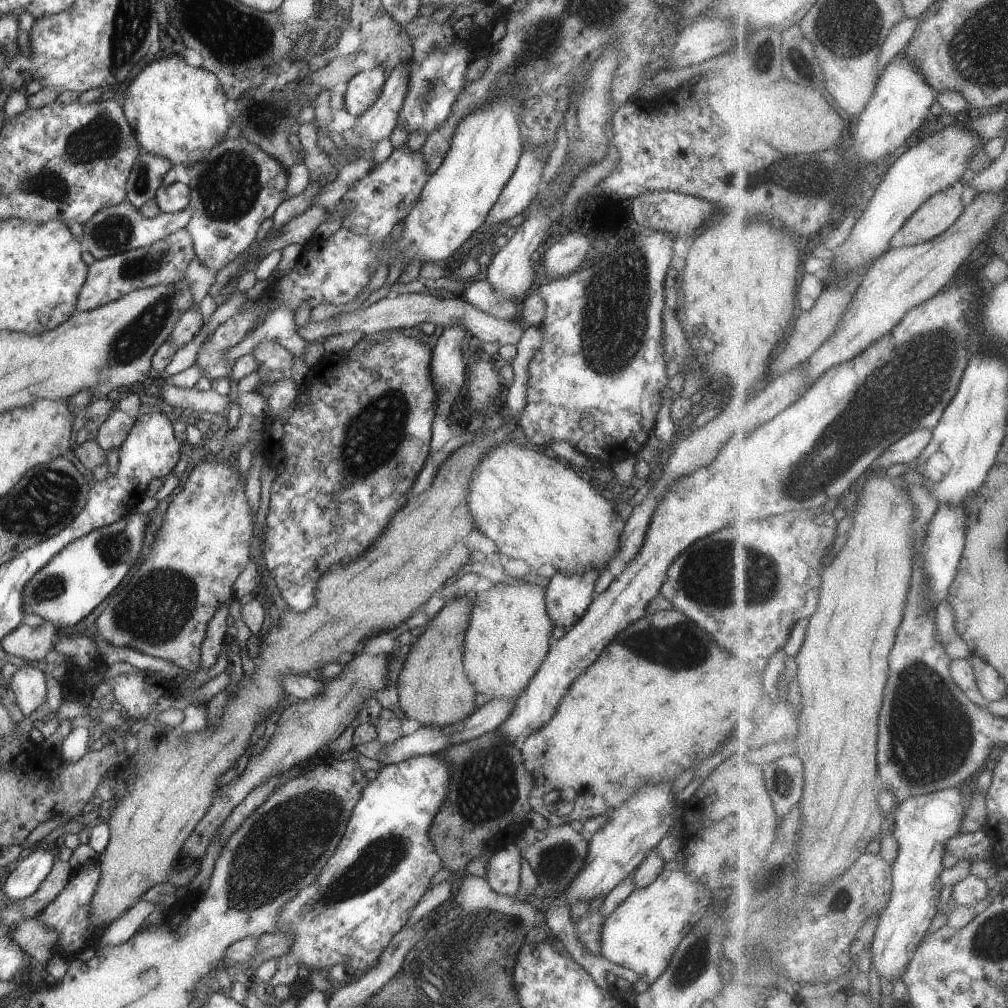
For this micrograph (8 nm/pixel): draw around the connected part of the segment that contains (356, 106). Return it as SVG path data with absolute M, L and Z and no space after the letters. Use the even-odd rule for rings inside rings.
M382 66L354 75L347 82L343 108L357 118L361 117L378 100L386 79Z

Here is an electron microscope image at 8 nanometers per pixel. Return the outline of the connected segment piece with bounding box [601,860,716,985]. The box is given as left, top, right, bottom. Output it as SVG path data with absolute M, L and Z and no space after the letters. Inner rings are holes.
M680 861L665 863L662 872L648 886L634 889L624 902L604 919L601 955L634 970L649 985L668 968L678 943L691 931L714 901L715 891L692 882Z

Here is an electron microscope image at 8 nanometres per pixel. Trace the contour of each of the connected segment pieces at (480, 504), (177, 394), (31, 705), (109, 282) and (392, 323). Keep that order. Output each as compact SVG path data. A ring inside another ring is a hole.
M499 440L499 443L479 462L472 475L472 480L468 489L468 506L471 510L473 519L476 521L478 532L487 536L495 542L498 552L509 556L510 558L520 558L526 564L529 564L533 572L537 572L544 564L552 564L552 566L565 575L583 575L589 569L597 567L605 568L608 562L619 554L621 547L621 536L616 534L616 530L612 527L616 520L616 505L605 497L602 497L594 486L590 484L590 479L582 473L577 473L570 466L562 464L556 457L549 456L546 452L538 452L532 448L524 448L517 445L514 440Z
M164 383L159 389L159 398L166 404L178 409L190 409L197 413L228 414L230 408L230 397L220 395L215 389L201 391L192 388L180 388L178 386Z
M18 662L18 666L7 684L9 694L27 718L34 717L37 709L46 706L46 679L38 665Z
M184 227L144 247L136 247L105 259L96 259L87 267L87 279L77 298L77 310L91 311L138 289L173 285L185 278L186 268L194 256L192 237Z
M403 293L395 295L395 297L387 296L372 303L365 310L358 309L353 313L336 315L322 322L313 322L310 319L307 326L304 326L300 331L297 329L297 331L304 340L313 343L324 336L352 332L352 330L363 332L364 335L372 335L380 331L401 327L416 329L423 323L435 324L435 326L442 326L444 329L453 325L460 325L466 331L472 332L472 336L478 338L480 342L496 342L500 347L502 345L516 345L527 328L527 325L520 319L518 321L499 319L478 310L464 296L453 295L449 299L440 300L428 293Z

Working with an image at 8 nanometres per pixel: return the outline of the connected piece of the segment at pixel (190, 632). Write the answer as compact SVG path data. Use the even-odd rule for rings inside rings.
M203 460L203 462L195 466L192 472L188 474L184 488L180 492L177 492L168 504L168 508L156 534L155 542L151 546L147 558L145 558L146 555L144 554L144 558L142 558L144 562L142 564L138 562L138 566L134 566L134 570L128 572L128 576L124 578L124 582L120 583L118 592L114 596L110 596L110 602L108 602L104 611L95 621L96 634L93 638L97 638L97 640L104 638L103 640L114 646L126 646L126 648L133 648L138 652L148 654L148 656L156 656L156 658L169 660L176 664L176 666L181 666L190 672L200 668L200 664L202 664L202 661L200 661L200 648L207 635L209 620L212 620L212 617L218 612L222 604L233 598L232 584L244 572L244 568L246 568L250 558L248 550L253 538L252 514L250 513L250 506L246 498L245 487L240 482L241 478L236 467L230 465L228 462L215 464L213 460Z

